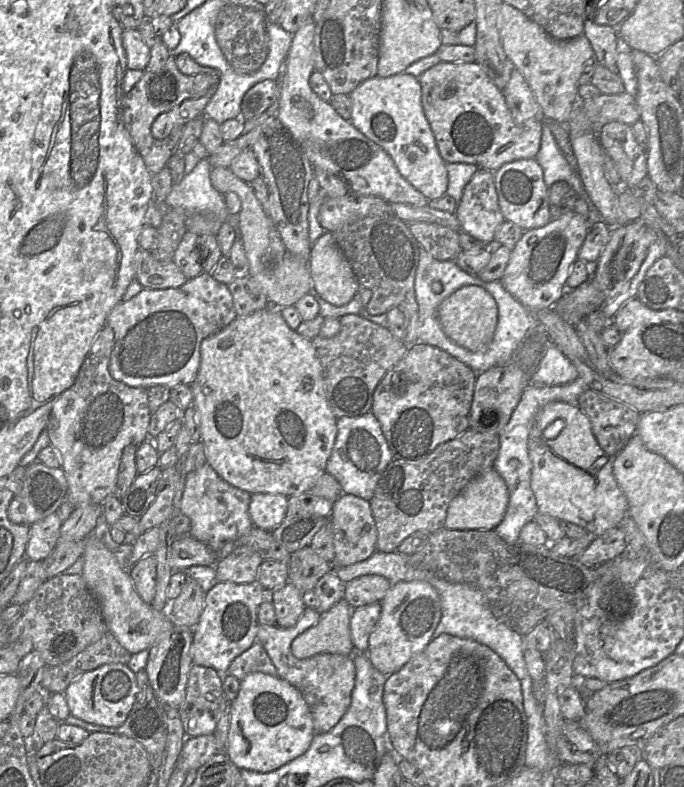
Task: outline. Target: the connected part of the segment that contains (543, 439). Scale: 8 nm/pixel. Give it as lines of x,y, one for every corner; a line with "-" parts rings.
553,401
543,406
532,425
528,438
528,452
532,464
531,489
538,512
584,528
593,537
618,527
629,514
629,504
613,475
613,458
598,444
588,416
577,406

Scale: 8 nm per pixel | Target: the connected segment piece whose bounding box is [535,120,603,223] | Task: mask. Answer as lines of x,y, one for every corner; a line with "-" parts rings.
544,120
540,148
535,159
543,170
543,178
547,187
550,188
558,181
564,181
568,183
577,192
578,195
584,195
584,197
588,200
588,219
590,222
596,223
597,221
603,221
585,192
583,182
577,171
577,161
576,167
572,167
569,164
559,149
555,138
553,137
550,129
545,124

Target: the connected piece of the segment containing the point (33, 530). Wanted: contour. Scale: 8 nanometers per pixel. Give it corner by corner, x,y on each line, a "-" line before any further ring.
52,513
29,525
29,539
25,549
28,561
43,561
56,546
63,521

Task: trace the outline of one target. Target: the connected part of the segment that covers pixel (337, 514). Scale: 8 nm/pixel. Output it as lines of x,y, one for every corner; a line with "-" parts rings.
343,494
333,502
329,516
332,526
334,559
333,570
368,559
376,551
377,529
370,502
358,496

